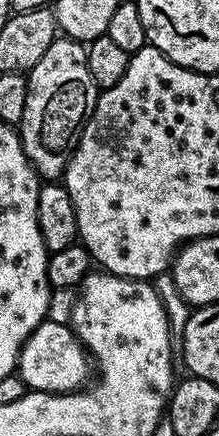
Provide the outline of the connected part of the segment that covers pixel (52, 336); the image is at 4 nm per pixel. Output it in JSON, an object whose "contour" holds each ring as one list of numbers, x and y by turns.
{"contour":[[45,319,20,348,16,369,29,390,38,393,72,393,89,380,90,358,87,349,68,325]]}

